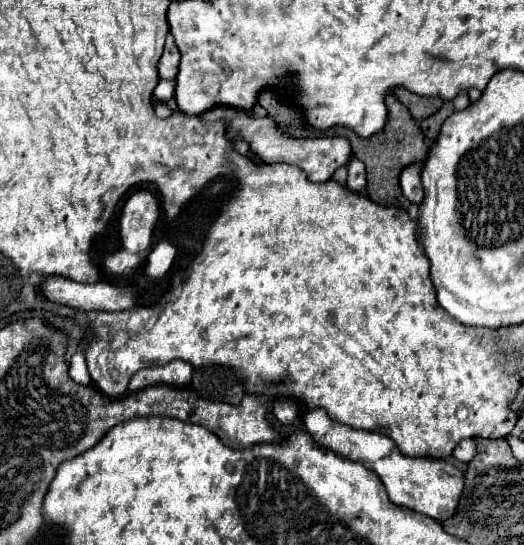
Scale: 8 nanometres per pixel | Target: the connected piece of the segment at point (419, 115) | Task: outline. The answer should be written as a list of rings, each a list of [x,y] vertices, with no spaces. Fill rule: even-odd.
[[[395,87],[393,89],[393,95],[403,103],[407,105],[407,109],[411,111],[411,117],[415,121],[423,121],[427,119],[429,115],[433,115],[439,107],[441,107],[441,99],[439,97],[421,97],[417,93],[411,93],[407,91],[405,87]]]

